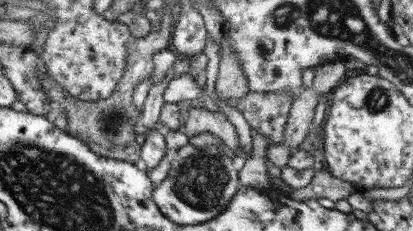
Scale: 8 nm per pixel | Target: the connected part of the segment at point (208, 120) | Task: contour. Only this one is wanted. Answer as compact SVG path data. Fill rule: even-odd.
M191 105L186 108L182 130L188 137L198 136L202 132L210 132L233 151L240 146L236 126L224 114L208 112L205 108L192 107Z

